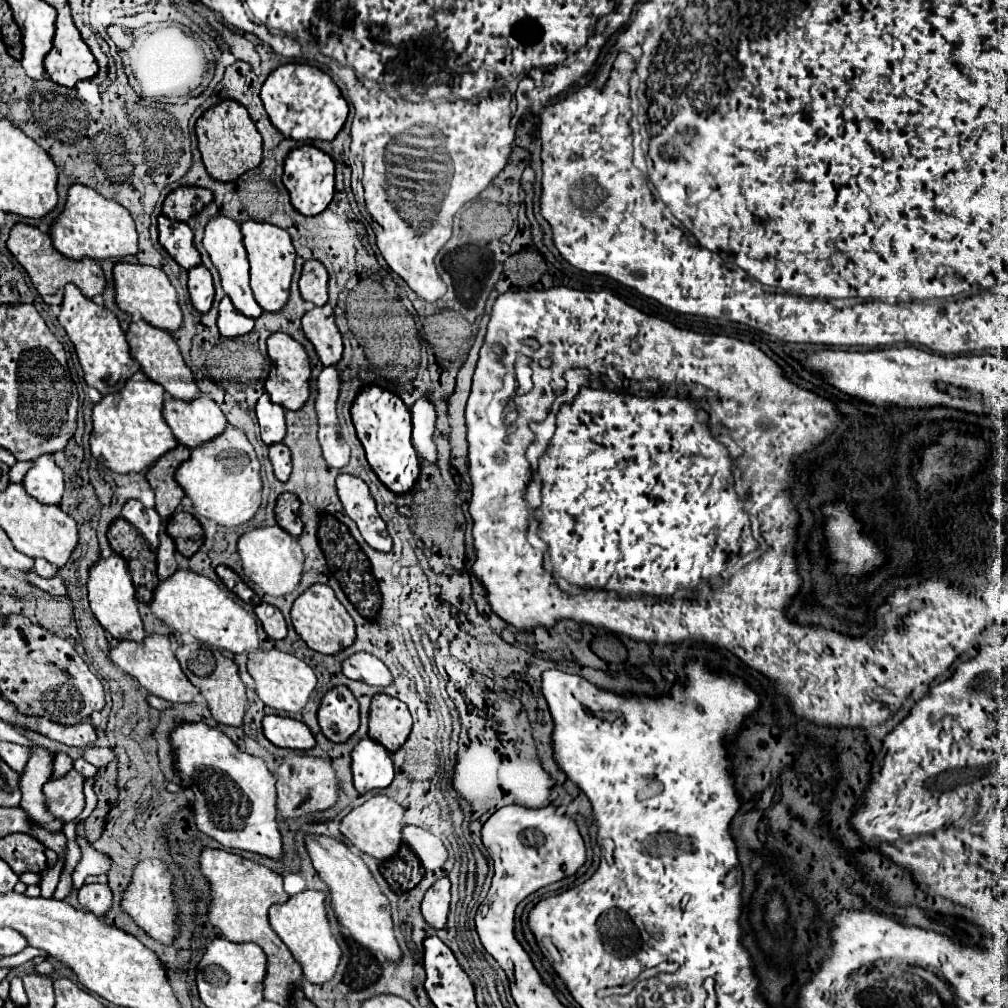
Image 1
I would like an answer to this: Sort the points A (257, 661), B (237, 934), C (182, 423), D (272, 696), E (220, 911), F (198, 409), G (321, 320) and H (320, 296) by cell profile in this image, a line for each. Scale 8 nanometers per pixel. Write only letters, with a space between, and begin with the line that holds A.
A D
B E
C F
G
H

